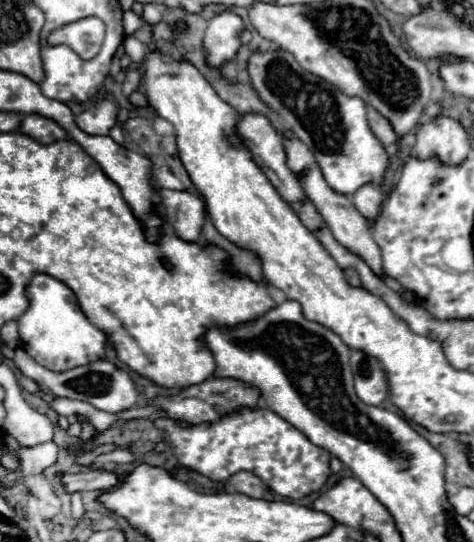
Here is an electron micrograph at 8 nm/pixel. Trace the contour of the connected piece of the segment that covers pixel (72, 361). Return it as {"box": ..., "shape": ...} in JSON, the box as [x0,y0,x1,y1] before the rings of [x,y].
{"box":[18,273,106,371],"shape":[[[36,273],[30,283],[26,285],[26,297],[28,297],[28,309],[26,313],[18,319],[18,327],[20,327],[20,341],[22,341],[22,349],[36,359],[40,365],[44,365],[50,371],[68,371],[80,365],[88,365],[94,363],[98,359],[104,357],[106,351],[106,333],[98,327],[94,327],[90,323],[90,319],[82,313],[72,289],[68,285],[64,285],[62,281],[58,281],[52,275],[46,273]]]}

